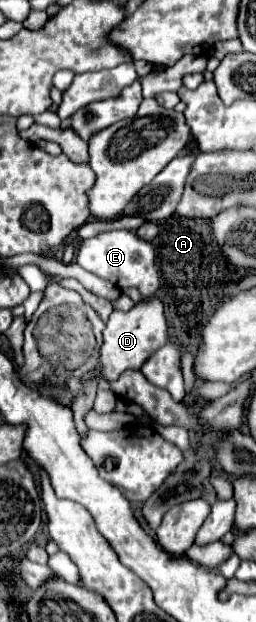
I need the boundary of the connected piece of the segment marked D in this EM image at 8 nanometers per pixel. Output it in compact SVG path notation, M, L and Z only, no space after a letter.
M144 299L136 303L128 313L114 311L104 329L104 345L100 349L100 363L102 363L102 377L114 381L126 369L140 369L148 357L168 343L168 325L164 317L164 305L160 299Z

